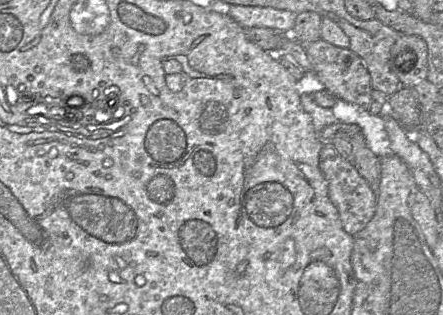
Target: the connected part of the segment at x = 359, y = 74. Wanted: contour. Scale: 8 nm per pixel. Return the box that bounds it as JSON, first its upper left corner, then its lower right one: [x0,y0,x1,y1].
[302,39,372,110]

